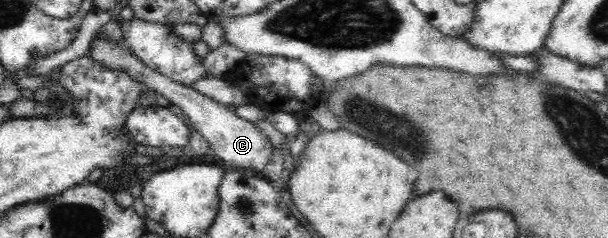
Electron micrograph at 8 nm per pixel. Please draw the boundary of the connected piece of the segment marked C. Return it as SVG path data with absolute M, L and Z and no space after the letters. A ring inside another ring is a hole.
M101 39L92 41L90 53L92 58L100 60L108 68L120 68L123 71L128 71L133 77L148 86L150 91L160 94L160 96L168 99L172 105L180 107L184 117L188 120L189 126L204 137L211 151L216 154L216 157L222 159L225 165L231 168L236 167L238 170L250 169L261 173L264 171L275 147L268 135L256 125L256 122L242 119L234 111L228 110L226 106L217 103L214 99L195 91L191 87L179 85L172 79L153 71L152 68L146 68L146 65L141 63L132 52L118 50L115 46L101 41Z

